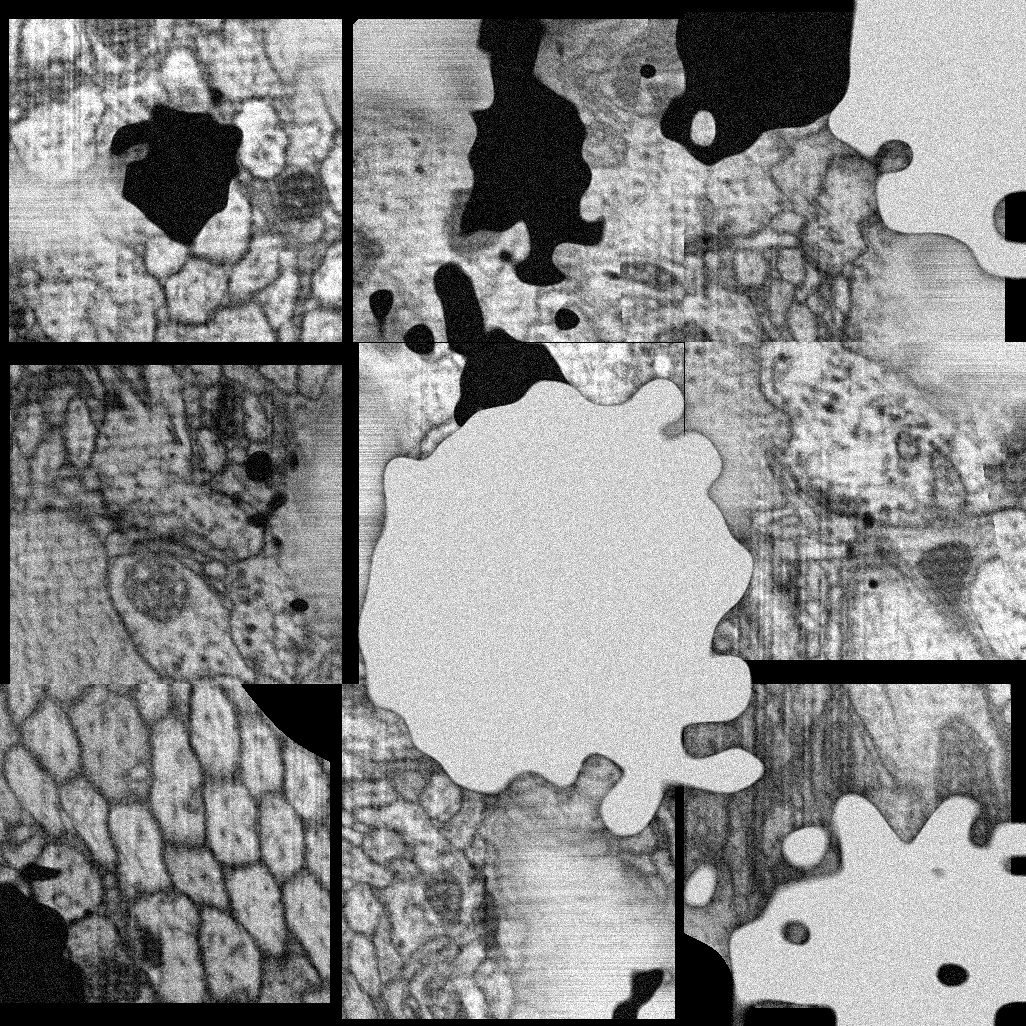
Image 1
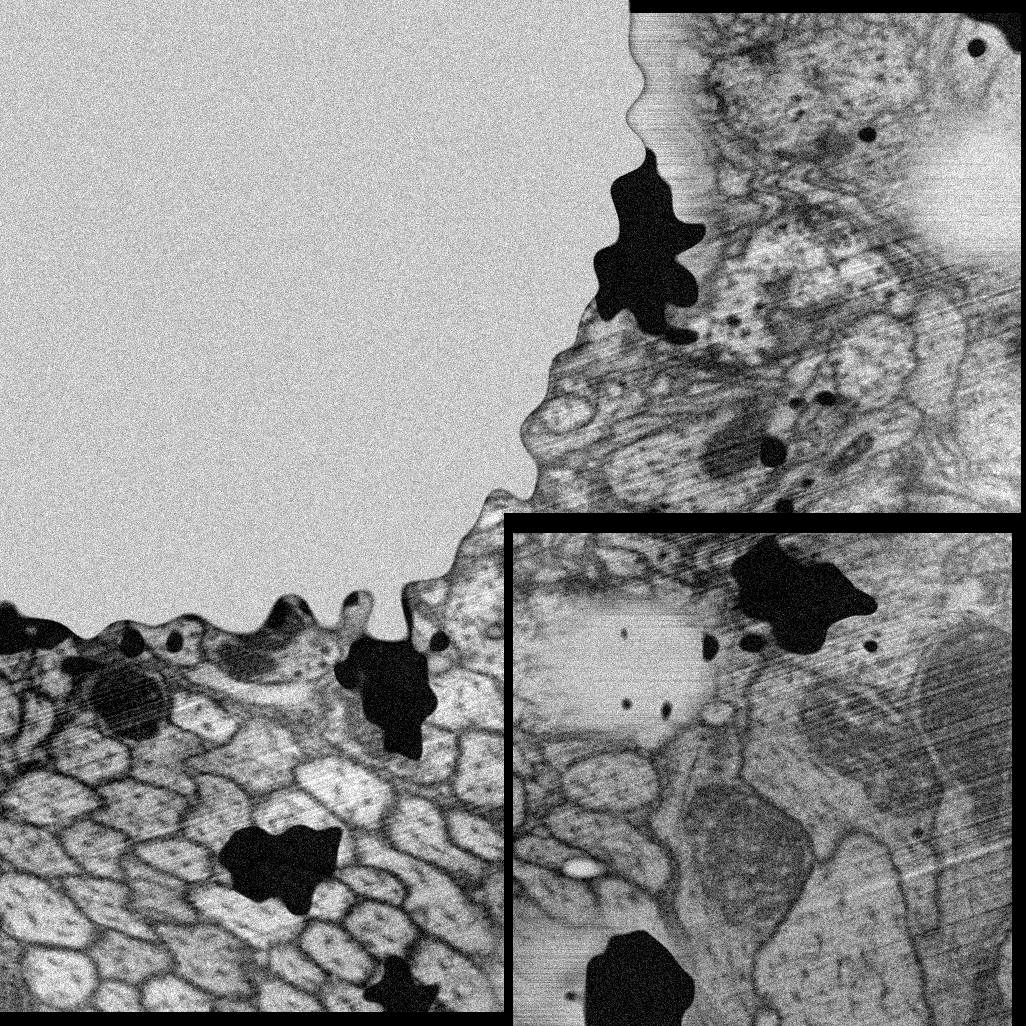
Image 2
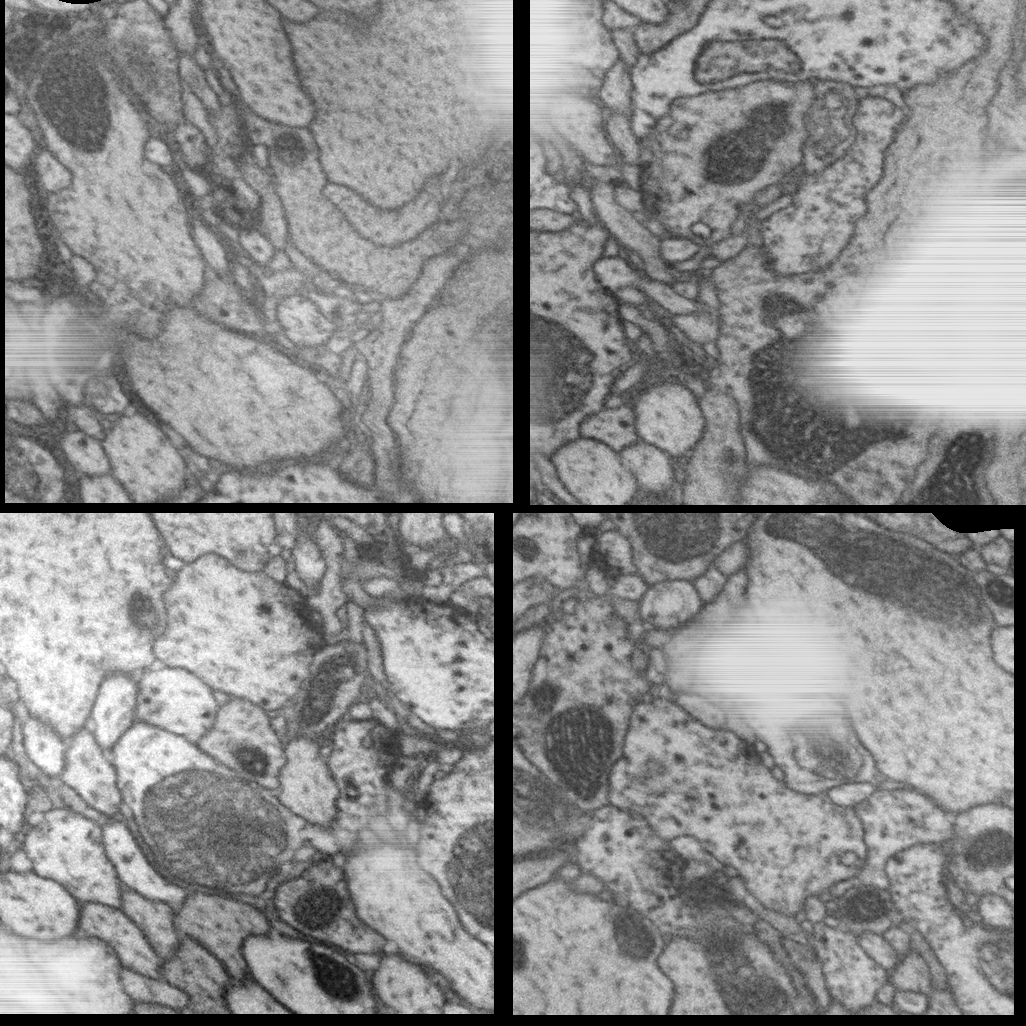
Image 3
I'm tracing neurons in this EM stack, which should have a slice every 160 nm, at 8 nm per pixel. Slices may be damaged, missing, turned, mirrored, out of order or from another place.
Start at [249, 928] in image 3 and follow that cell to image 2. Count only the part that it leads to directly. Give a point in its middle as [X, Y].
[263, 753]

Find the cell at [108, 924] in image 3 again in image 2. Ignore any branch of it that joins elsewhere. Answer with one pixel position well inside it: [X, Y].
[145, 812]

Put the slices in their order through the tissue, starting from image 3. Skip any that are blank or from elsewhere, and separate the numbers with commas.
3, 1, 2

